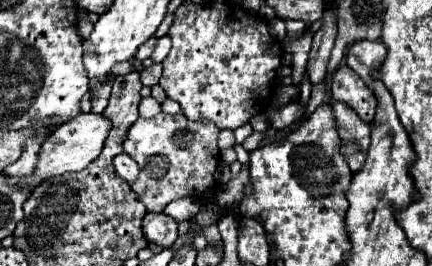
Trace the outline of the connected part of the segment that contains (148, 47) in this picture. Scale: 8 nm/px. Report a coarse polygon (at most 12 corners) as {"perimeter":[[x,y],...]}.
{"perimeter":[[151,36],[139,46],[135,58],[145,60],[157,46],[157,36]]}

